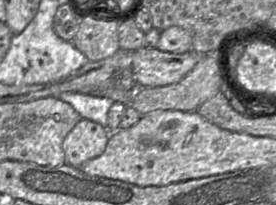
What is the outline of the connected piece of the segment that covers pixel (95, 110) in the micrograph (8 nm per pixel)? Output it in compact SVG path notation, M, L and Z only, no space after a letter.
M64 92L59 100L70 104L82 118L107 127L108 111L114 101L110 98L78 92Z

